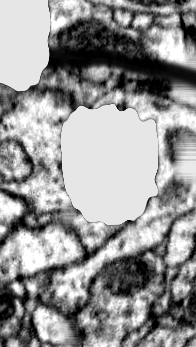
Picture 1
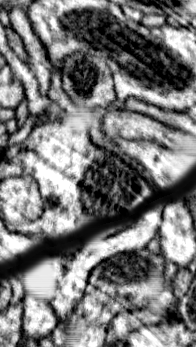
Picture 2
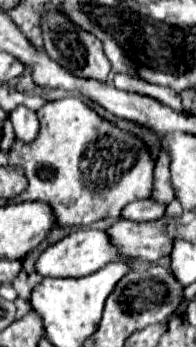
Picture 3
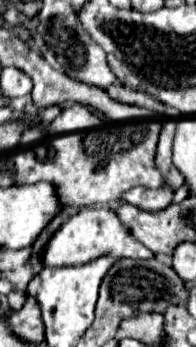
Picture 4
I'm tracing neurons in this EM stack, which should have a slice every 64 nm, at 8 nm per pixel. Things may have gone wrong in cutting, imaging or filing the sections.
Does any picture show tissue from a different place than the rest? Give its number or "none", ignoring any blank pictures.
none

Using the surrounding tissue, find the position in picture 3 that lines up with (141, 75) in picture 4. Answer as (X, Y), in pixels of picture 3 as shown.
(138, 61)

